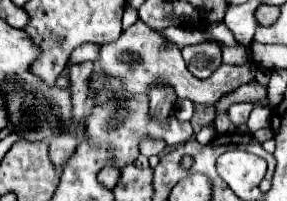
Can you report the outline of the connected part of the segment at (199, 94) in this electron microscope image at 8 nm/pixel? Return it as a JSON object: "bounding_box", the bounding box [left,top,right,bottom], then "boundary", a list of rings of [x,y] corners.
{"bounding_box":[98,21,256,105],"boundary":[[[136,21],[130,29],[126,29],[120,35],[120,39],[114,45],[114,53],[110,53],[110,57],[114,57],[114,61],[124,61],[124,63],[100,63],[100,59],[98,59],[98,69],[108,73],[110,77],[120,77],[122,81],[126,81],[124,87],[132,95],[146,93],[146,87],[154,81],[164,81],[164,83],[168,81],[168,85],[174,87],[178,97],[186,97],[186,99],[190,99],[194,103],[202,103],[202,105],[216,105],[220,95],[234,91],[244,83],[250,83],[256,75],[256,65],[248,61],[244,65],[226,65],[224,63],[208,79],[198,79],[186,69],[180,49],[176,45],[168,45],[162,35],[154,33],[142,21]]]}

